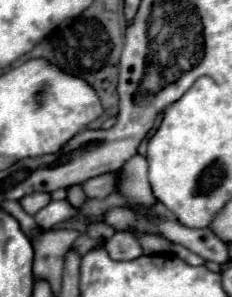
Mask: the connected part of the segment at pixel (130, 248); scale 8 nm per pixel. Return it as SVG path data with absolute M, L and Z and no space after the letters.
M116 232L110 240L104 242L104 248L112 256L112 260L134 260L142 254L138 238L130 232Z

